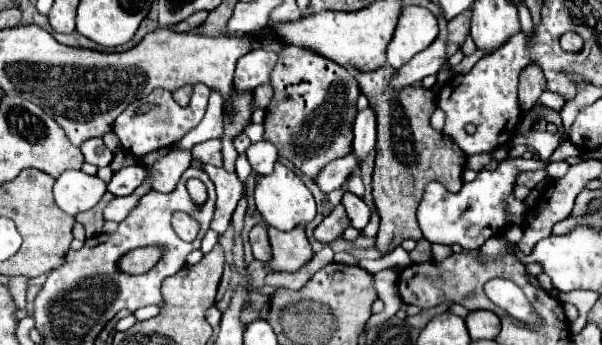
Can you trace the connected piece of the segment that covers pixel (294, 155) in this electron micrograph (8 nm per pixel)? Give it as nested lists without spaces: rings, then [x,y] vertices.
[[[288,46],[278,54],[278,62],[270,74],[270,84],[274,88],[274,96],[266,108],[264,138],[278,148],[280,158],[286,158],[308,178],[316,180],[322,166],[352,152],[352,126],[358,114],[356,100],[360,96],[360,86],[352,72],[334,62],[326,62],[326,58],[318,58],[318,54],[310,54],[310,50],[296,50],[294,46]]]

